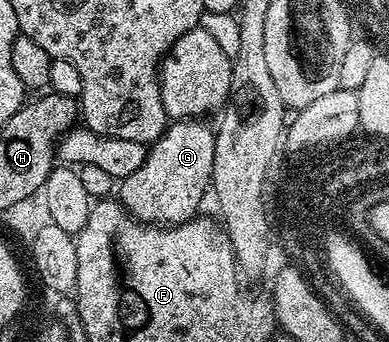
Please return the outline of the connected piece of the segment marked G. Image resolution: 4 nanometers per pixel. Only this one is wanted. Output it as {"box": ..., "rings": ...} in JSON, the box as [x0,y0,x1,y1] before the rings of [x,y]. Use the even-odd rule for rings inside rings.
{"box":[116,119,215,226],"rings":[[[201,119],[179,120],[149,145],[144,166],[121,177],[116,196],[136,220],[151,226],[186,224],[199,215],[198,207],[208,196],[214,178],[215,129]]]}

